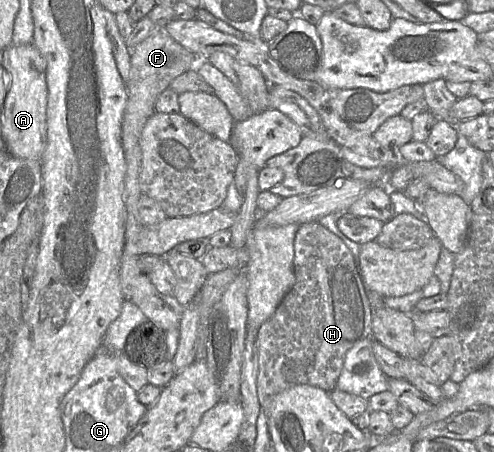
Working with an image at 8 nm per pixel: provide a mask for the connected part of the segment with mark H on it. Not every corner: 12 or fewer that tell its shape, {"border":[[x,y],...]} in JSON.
{"border":[[317,221],[255,341],[267,423],[281,391],[331,392],[384,297]]}

